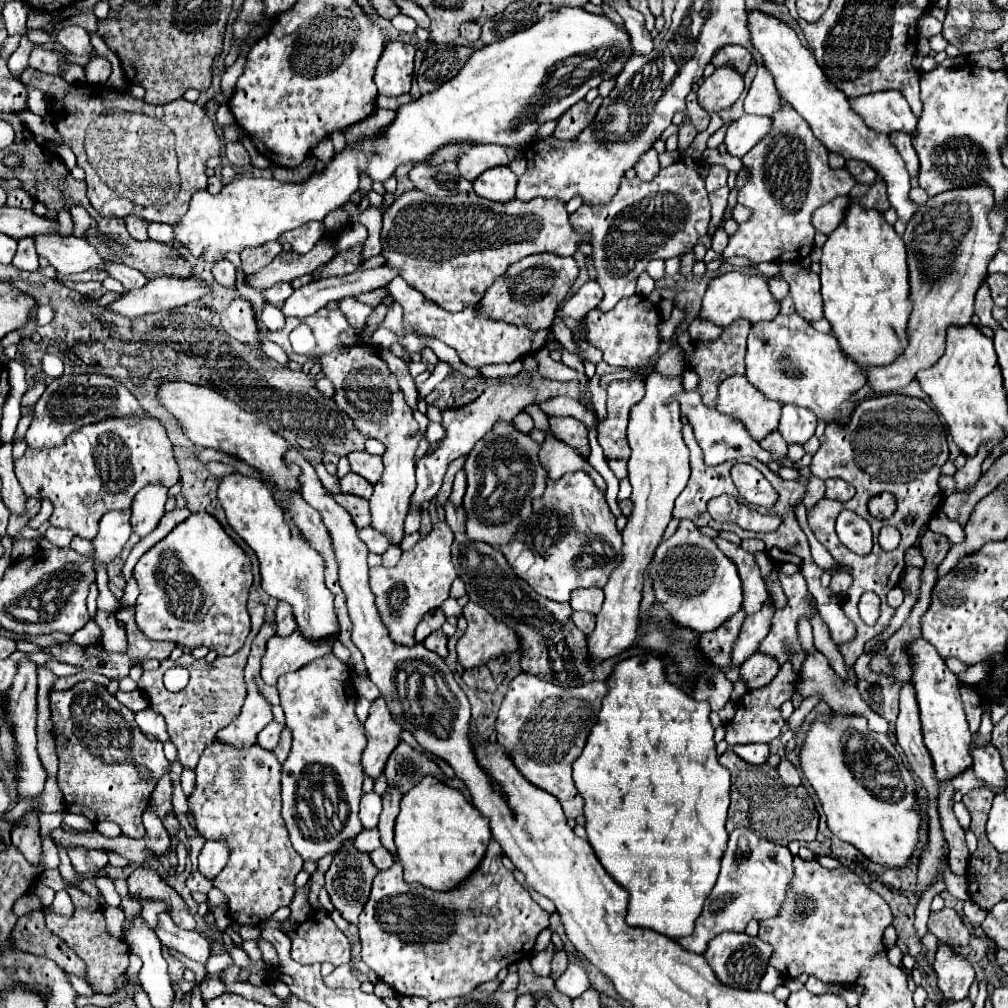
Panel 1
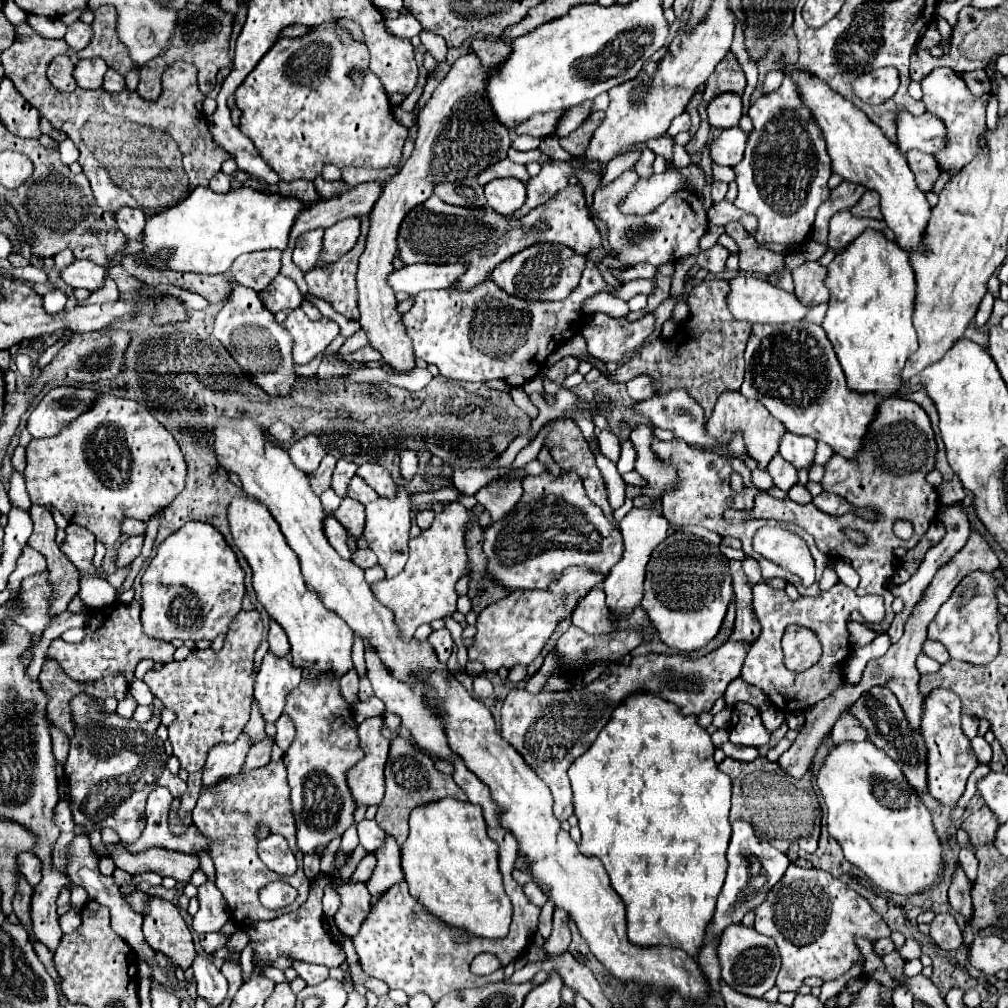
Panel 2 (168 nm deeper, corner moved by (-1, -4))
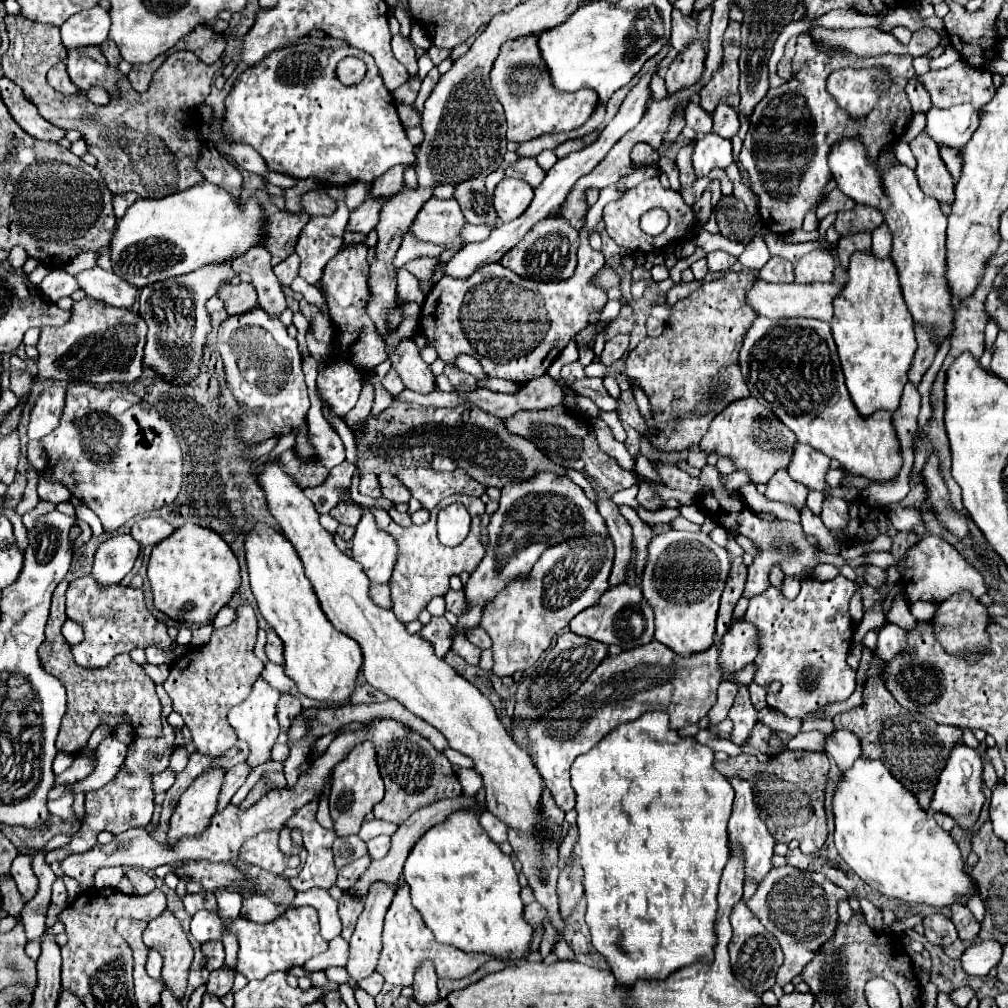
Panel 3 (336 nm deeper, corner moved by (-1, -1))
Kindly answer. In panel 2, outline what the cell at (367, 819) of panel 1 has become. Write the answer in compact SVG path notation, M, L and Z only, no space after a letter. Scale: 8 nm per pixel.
M360 821L358 823L358 837L360 837L360 845L366 849L366 853L374 853L376 849L382 847L386 833L382 833L382 829L378 829L376 821Z

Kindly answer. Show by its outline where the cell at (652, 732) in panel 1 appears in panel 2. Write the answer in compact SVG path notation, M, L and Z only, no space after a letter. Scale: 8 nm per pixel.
M640 693L634 697L628 697L618 709L614 709L614 717L610 723L602 729L602 733L596 737L594 745L578 757L570 769L568 777L572 783L572 793L574 793L574 813L578 817L578 825L582 831L582 841L580 841L580 853L586 857L598 857L610 877L610 883L614 891L622 897L626 905L626 915L628 915L628 941L632 945L640 947L656 947L656 945L668 945L686 951L688 955L696 957L700 951L700 945L704 943L706 935L706 925L710 923L714 915L714 905L718 899L718 893L724 885L724 875L726 875L726 849L730 841L730 777L722 773L714 761L714 745L706 729L702 729L696 723L696 717L684 717L676 705L670 705L668 701L662 701L660 697Z

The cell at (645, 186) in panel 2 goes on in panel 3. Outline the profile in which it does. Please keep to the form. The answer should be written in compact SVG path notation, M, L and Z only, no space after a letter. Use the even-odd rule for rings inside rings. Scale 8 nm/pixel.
M608 186L608 188L600 190L598 202L594 206L590 206L590 210L586 214L586 226L580 230L576 272L566 282L532 282L532 280L520 278L518 274L514 274L512 270L504 268L498 262L478 268L476 274L466 280L456 280L450 276L440 278L440 282L436 282L432 286L432 290L428 292L424 306L422 306L422 314L420 314L420 318L422 318L420 332L426 336L426 340L428 340L426 344L438 352L438 358L446 366L452 366L452 368L456 366L456 358L460 354L476 356L482 362L486 374L492 378L502 378L502 380L510 380L516 384L524 384L532 378L546 374L550 364L566 348L570 338L588 324L590 314L604 310L604 306L608 302L606 290L598 290L598 286L594 286L594 282L590 282L590 278L594 278L594 274L598 274L604 268L604 256L602 256L602 252L596 252L590 248L588 236L590 236L590 232L598 230L598 224L602 220L602 208L608 202L620 200L622 196L626 196L626 190L618 190L618 186ZM468 292L470 292L470 310L466 310L466 324L464 324L462 312L464 312L464 300L466 300Z

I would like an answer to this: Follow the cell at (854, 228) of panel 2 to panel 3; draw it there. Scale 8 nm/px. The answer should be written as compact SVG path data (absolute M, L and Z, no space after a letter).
M848 234L848 236L842 236L838 246L836 246L836 252L840 256L840 262L844 268L848 268L848 260L852 256L854 250L870 250L870 234Z

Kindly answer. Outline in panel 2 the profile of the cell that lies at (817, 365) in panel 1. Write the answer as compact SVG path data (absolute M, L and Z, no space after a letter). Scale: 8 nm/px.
M798 321L794 325L792 323L784 323L784 325L756 323L748 339L744 359L746 359L746 373L740 389L744 397L760 401L790 433L824 441L834 449L834 453L842 455L848 461L854 461L854 457L858 457L864 445L864 437L868 433L868 425L874 421L876 417L874 413L878 411L880 401L876 401L876 395L860 395L848 389L842 367L836 359L832 343L828 341L822 325L808 323L808 321Z

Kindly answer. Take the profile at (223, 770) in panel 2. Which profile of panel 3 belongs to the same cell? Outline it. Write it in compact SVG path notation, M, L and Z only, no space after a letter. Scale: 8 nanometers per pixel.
M222 768L202 772L180 796L178 806L170 818L170 830L166 840L168 844L174 844L182 836L194 836L204 832L212 814L218 808L224 774L226 772Z

